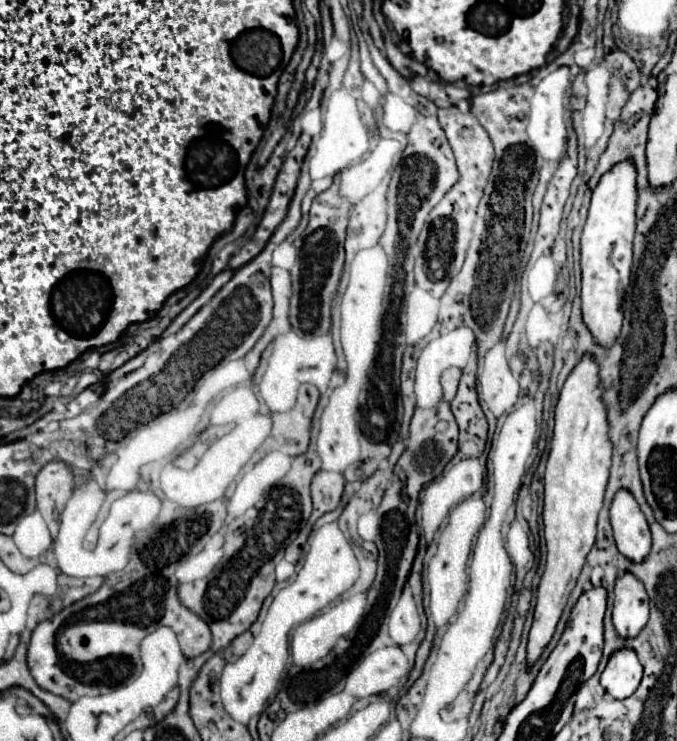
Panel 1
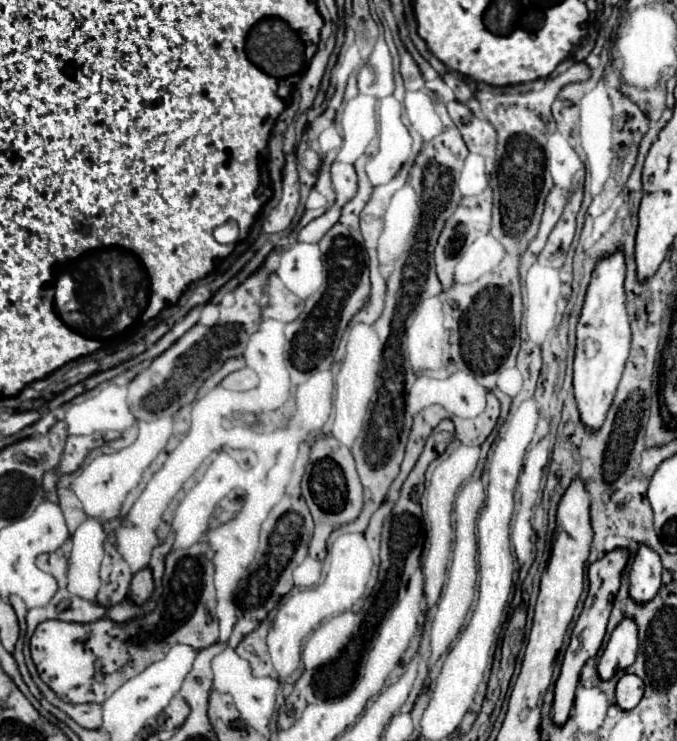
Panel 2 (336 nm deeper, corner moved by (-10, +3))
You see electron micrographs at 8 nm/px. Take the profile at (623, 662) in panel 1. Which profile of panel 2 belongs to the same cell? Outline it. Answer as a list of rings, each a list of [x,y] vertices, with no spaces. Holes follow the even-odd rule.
[[[624,674],[616,686],[616,704],[622,710],[632,710],[644,694],[644,682],[634,674]]]

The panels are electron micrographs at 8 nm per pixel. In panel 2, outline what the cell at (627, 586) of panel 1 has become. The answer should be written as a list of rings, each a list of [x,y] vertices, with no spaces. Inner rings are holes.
[[[624,618],[612,632],[612,636],[600,656],[598,678],[610,680],[616,672],[626,670],[630,664],[634,664],[636,650],[638,650],[638,628],[636,628],[634,620]]]

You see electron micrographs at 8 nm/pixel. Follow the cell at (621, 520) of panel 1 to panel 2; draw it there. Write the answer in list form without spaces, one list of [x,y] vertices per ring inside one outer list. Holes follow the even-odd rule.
[[[640,546],[630,570],[630,598],[636,604],[650,602],[660,590],[660,556],[648,546]]]

